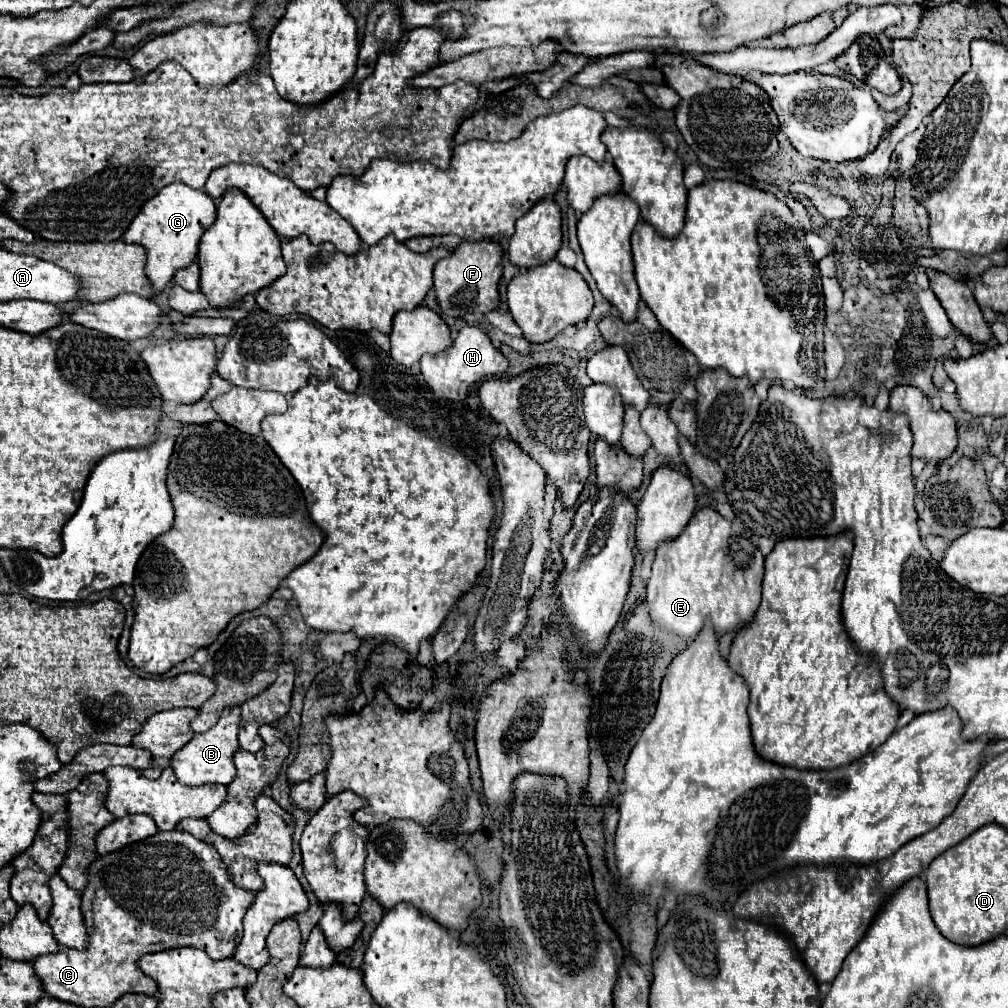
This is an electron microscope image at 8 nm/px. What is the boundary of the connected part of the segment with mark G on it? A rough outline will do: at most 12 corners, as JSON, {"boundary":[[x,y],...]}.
{"boundary":[[169,184],[123,242],[145,248],[155,294],[187,268],[213,222],[203,190]]}

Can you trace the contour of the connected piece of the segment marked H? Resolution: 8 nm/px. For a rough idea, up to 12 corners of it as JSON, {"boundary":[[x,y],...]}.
{"boundary":[[477,326],[461,328],[421,374],[447,400],[465,400],[473,382],[499,378],[507,358]]}

